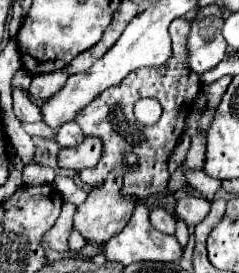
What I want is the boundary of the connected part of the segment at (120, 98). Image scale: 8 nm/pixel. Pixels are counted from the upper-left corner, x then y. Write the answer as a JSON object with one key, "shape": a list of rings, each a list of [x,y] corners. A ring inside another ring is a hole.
{"shape":[[[176,18],[170,24],[170,36],[172,36],[172,58],[158,66],[158,68],[140,68],[130,72],[118,86],[106,88],[92,104],[88,104],[82,114],[76,118],[78,126],[82,128],[84,136],[92,136],[102,140],[102,160],[88,170],[80,172],[80,180],[92,188],[98,188],[104,184],[108,170],[114,170],[120,166],[120,160],[126,152],[134,152],[138,156],[138,170],[136,176],[130,176],[130,172],[124,178],[122,184],[122,196],[130,196],[136,202],[150,198],[158,192],[162,192],[168,186],[168,158],[184,130],[184,120],[188,112],[192,110],[192,102],[198,96],[202,82],[198,74],[186,64],[184,50],[186,40],[190,34],[190,20],[192,18]],[[140,98],[156,98],[162,106],[162,116],[154,126],[144,126],[136,122],[134,118],[134,104]]]}

